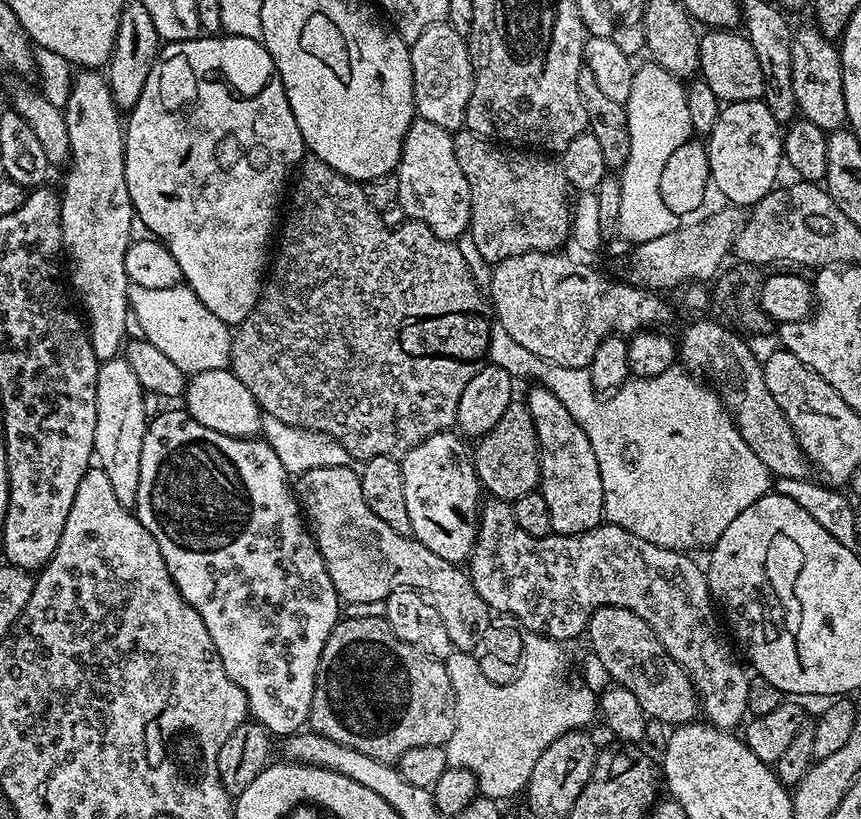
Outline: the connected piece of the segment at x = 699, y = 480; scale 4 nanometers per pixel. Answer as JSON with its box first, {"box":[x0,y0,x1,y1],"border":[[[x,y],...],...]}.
{"box":[487,326,774,550],"border":[[[498,326],[493,327],[490,334],[487,359],[494,366],[506,370],[506,374],[510,374],[517,381],[528,380],[533,376],[536,379],[533,381],[539,387],[548,388],[552,392],[556,392],[558,398],[562,398],[562,406],[566,406],[566,410],[570,410],[570,414],[574,414],[574,422],[578,422],[578,426],[582,426],[582,430],[586,430],[586,438],[590,438],[590,446],[594,446],[594,458],[598,458],[598,470],[602,474],[604,520],[609,524],[617,524],[630,530],[630,534],[638,534],[638,538],[646,538],[646,542],[654,542],[654,546],[677,550],[711,549],[712,545],[718,542],[718,538],[722,538],[722,530],[726,530],[726,526],[730,526],[730,522],[734,522],[734,518],[738,518],[738,514],[742,514],[742,510],[746,510],[746,506],[754,506],[754,502],[758,502],[758,498],[769,495],[773,491],[774,477],[772,472],[766,470],[766,466],[762,466],[761,460],[758,459],[758,454],[754,454],[754,450],[750,450],[750,446],[746,444],[746,438],[742,438],[736,421],[732,419],[731,412],[724,407],[723,399],[717,393],[715,396],[706,385],[699,384],[696,381],[699,379],[695,375],[689,374],[679,367],[667,368],[662,374],[650,378],[630,378],[618,391],[611,393],[607,398],[602,398],[601,393],[594,390],[594,382],[590,382],[587,368],[554,366],[550,362],[538,358],[538,354],[530,354],[530,350],[526,350],[519,342],[514,342],[514,338],[510,338],[510,334],[506,334],[506,330],[502,330]]]}

